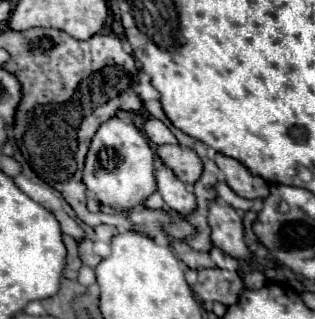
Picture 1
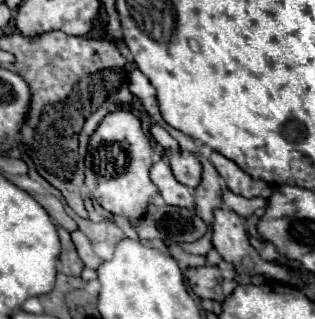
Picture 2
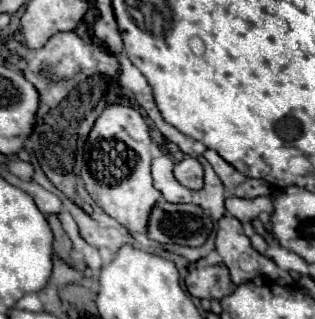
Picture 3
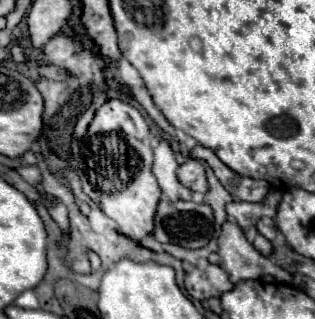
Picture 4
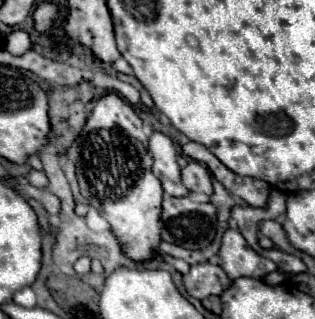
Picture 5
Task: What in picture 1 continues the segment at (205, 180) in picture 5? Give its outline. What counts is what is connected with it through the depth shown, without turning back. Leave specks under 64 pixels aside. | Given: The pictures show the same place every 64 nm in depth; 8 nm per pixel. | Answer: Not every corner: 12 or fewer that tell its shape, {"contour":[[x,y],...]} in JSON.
{"contour":[[162,144],[160,160],[184,184],[202,174],[192,148]]}

